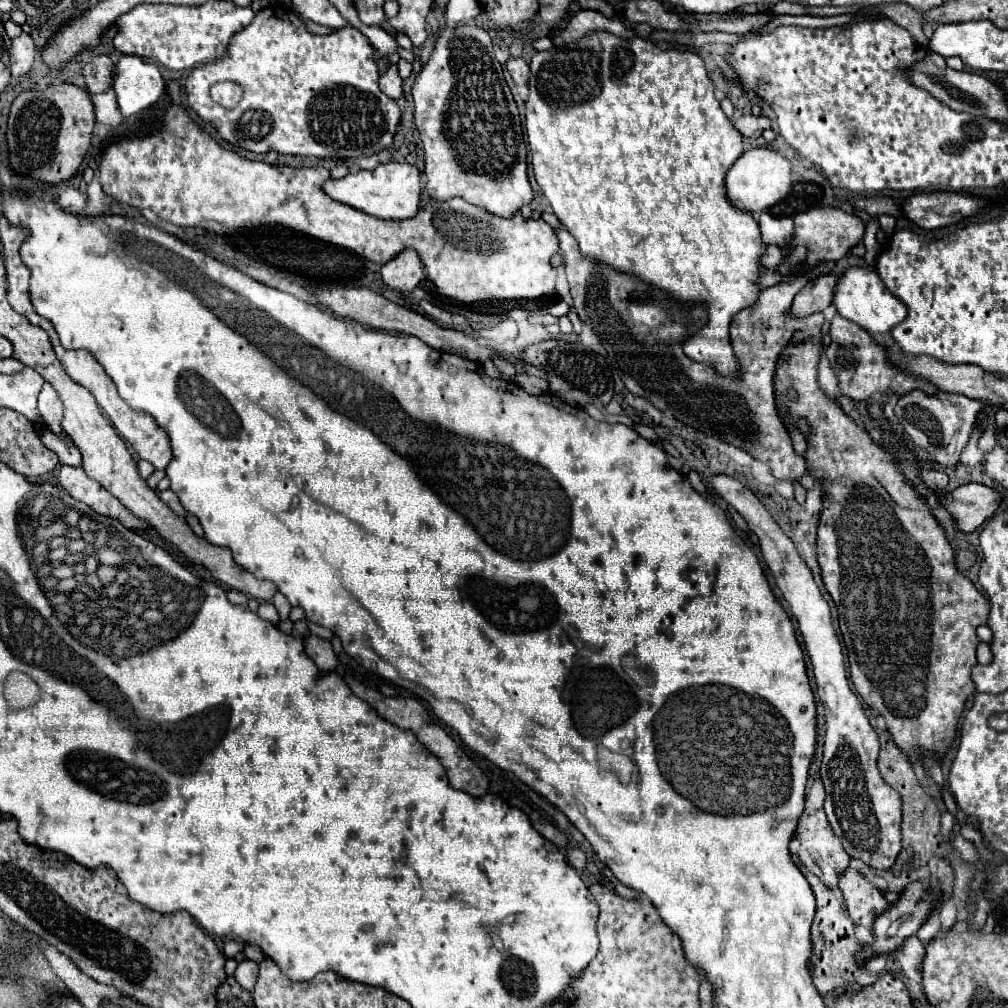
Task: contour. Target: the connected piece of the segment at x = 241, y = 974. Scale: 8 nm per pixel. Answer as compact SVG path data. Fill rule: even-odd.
M243 960L239 966L237 966L237 972L235 972L235 980L249 992L253 992L255 988L255 982L257 982L257 972L259 972L259 966L251 960Z

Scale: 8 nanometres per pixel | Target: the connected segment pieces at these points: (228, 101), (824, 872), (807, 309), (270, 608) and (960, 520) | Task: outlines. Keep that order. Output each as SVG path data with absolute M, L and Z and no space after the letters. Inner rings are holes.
M217 82L211 88L211 98L225 108L235 108L243 98L243 88L235 82Z
M815 774L813 784L811 784L811 788L807 792L807 798L805 798L805 812L799 818L799 826L797 826L797 832L795 832L795 836L801 842L801 848L799 848L797 856L809 872L813 872L821 882L825 882L825 886L837 888L841 874L845 874L845 870L849 866L849 854L845 854L845 848L841 846L841 840L833 834L833 830L831 830L831 826L825 818L825 812L821 810L823 800L825 800L823 782L821 782L819 774Z
M835 272L809 280L805 284L805 288L799 290L793 300L793 314L809 316L815 312L823 312L833 302L837 280L839 280L839 276Z
M262 602L258 608L257 614L262 619L270 621L276 625L280 621L278 612L271 602Z
M971 482L959 486L947 496L941 496L941 502L945 502L945 508L957 520L959 530L973 532L989 516L993 516L993 512L999 508L1001 498L1003 496L997 490Z

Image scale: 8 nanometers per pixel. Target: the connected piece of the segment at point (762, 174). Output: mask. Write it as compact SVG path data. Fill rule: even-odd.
M757 146L743 152L743 156L729 168L727 178L725 178L729 200L737 208L745 208L749 212L759 212L763 208L769 208L781 202L789 194L791 186L793 186L791 162L767 146Z

